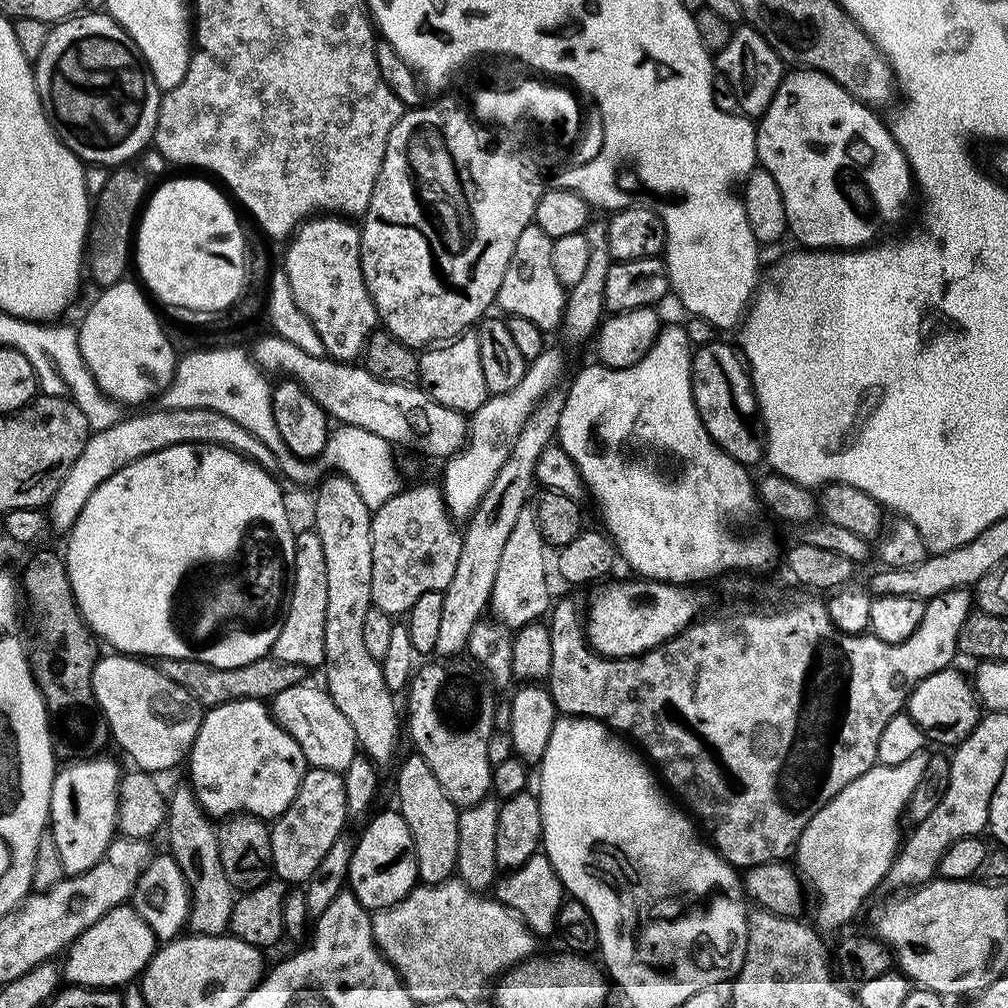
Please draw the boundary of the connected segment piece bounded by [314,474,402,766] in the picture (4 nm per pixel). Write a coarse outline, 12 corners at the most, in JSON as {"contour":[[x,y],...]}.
{"contour":[[321,479],[323,683],[373,764],[395,761],[402,712],[366,647],[373,509]]}

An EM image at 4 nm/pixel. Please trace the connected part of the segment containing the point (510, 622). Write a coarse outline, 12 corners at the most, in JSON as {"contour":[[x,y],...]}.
{"contour":[[526,506],[510,529],[490,612],[515,630],[549,615],[550,556]]}

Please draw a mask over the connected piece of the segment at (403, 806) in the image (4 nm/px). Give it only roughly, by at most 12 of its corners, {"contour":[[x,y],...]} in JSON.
{"contour":[[419,754],[399,761],[398,811],[420,884],[453,879],[460,809]]}

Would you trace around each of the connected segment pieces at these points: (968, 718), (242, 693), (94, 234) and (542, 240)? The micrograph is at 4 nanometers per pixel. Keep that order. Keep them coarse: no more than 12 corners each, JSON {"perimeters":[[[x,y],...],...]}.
{"perimeters":[[[955,667],[930,674],[906,711],[936,746],[978,726],[982,705]],[[271,654],[246,666],[159,661],[204,706],[271,701],[305,683],[301,664]],[[120,166],[95,197],[86,272],[101,289],[129,275],[146,200]],[[518,234],[496,295],[501,313],[546,334],[561,327],[565,284],[552,241]]]}

